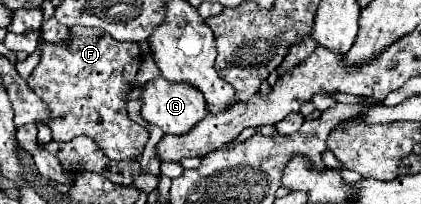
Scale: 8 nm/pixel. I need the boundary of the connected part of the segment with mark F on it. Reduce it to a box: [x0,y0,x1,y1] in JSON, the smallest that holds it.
[28,26,148,160]

